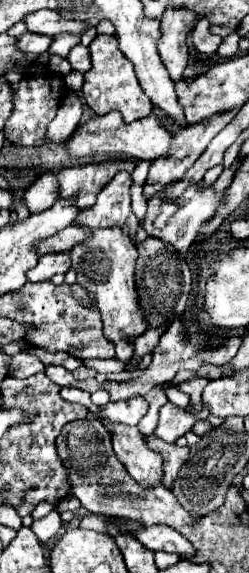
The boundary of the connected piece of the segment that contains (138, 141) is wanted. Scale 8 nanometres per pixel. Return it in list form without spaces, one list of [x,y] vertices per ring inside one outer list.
[[[108,112],[104,116],[96,116],[96,118],[88,120],[84,126],[78,126],[76,132],[68,140],[68,152],[76,158],[90,156],[90,154],[96,154],[96,152],[108,152],[108,154],[118,152],[118,154],[128,156],[128,158],[154,162],[160,156],[168,156],[172,138],[174,138],[174,132],[170,128],[162,126],[160,118],[154,116],[154,114],[128,124],[128,122],[122,120],[120,112]]]

